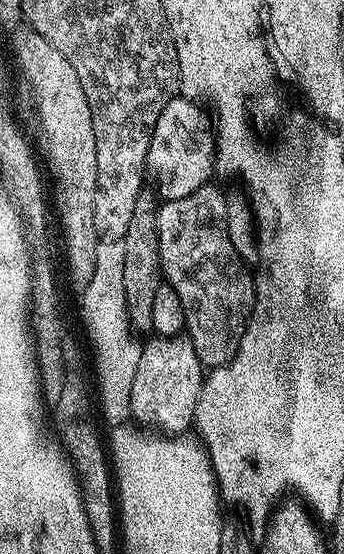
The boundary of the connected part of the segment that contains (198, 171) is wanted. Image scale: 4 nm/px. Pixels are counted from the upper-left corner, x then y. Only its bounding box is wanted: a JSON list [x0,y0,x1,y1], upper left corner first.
[147,96,215,202]

